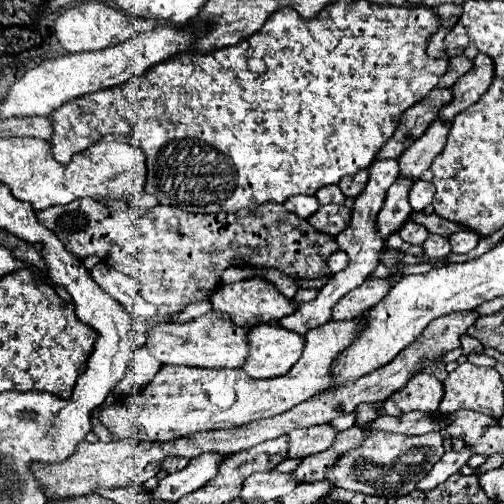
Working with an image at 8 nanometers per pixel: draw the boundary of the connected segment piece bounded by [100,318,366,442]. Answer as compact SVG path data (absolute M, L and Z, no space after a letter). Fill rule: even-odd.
M354 318L346 322L328 322L322 328L310 330L306 334L306 348L302 358L286 376L280 378L256 380L250 378L244 370L224 368L164 368L152 382L148 382L146 396L136 394L132 400L124 400L124 408L116 408L116 404L104 408L100 412L100 422L110 430L114 440L134 438L148 442L168 442L190 436L194 432L236 428L260 418L276 416L330 388L334 360L358 338L358 334L364 330L364 324L364 318Z

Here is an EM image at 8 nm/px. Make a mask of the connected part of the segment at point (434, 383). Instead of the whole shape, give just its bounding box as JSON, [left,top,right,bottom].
[382,372,444,416]

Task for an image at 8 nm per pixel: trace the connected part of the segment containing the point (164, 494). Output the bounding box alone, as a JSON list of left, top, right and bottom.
[152,454,224,502]

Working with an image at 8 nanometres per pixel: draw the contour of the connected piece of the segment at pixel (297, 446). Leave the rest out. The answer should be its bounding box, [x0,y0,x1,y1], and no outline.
[290,424,338,458]

